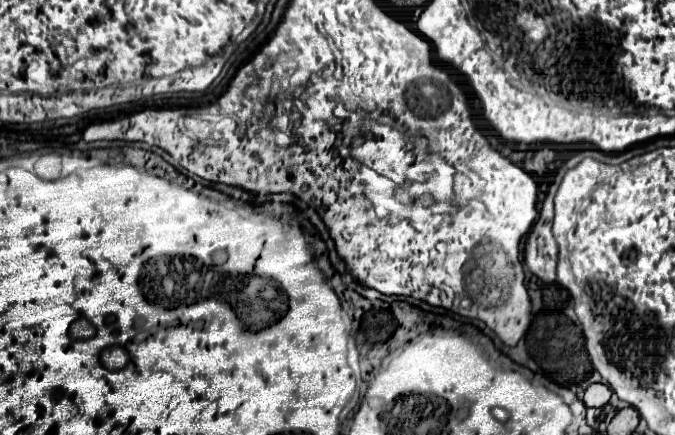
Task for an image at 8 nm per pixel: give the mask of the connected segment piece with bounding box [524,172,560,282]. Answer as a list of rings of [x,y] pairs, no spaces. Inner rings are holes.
[[[556,172],[550,190],[546,194],[546,200],[542,204],[542,210],[526,238],[526,250],[524,250],[524,262],[528,270],[538,276],[544,282],[556,280],[556,264],[558,264],[558,244],[552,236],[552,218],[554,218],[554,204],[552,198],[556,194],[556,186],[560,182],[560,172]]]

